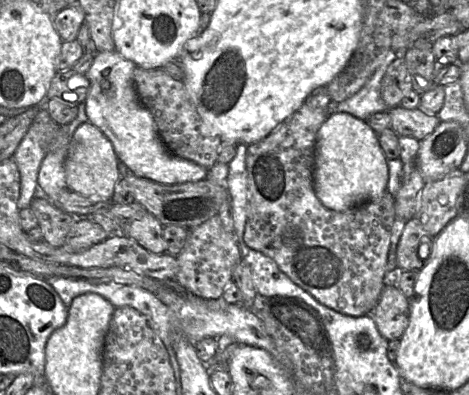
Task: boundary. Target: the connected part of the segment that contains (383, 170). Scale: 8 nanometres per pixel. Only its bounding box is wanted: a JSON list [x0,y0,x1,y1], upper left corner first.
[313,112,387,212]

